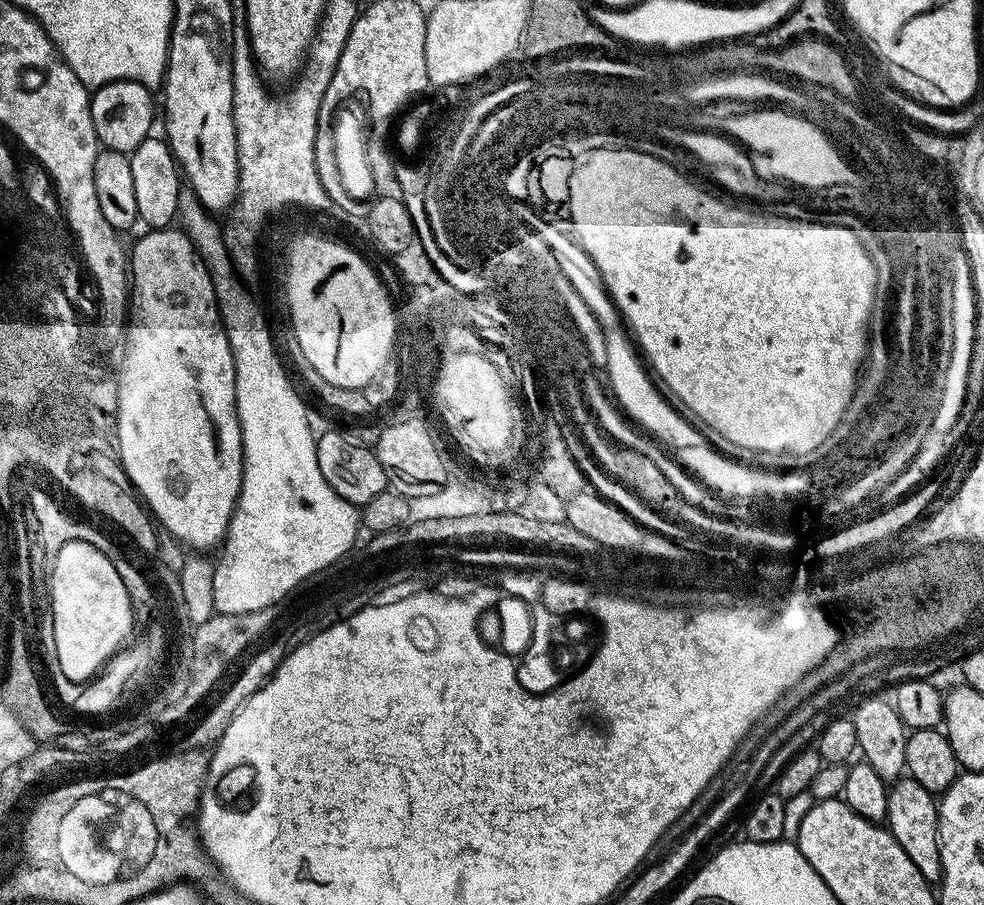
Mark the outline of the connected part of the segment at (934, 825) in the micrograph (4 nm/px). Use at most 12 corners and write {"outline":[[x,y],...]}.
{"outline":[[910,778],[888,788],[886,827],[922,878],[939,881],[937,797]]}

